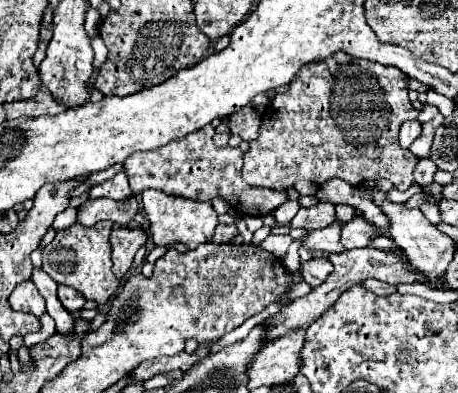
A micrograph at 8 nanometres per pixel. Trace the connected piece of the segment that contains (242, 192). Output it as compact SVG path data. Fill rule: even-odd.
M206 125L188 137L180 137L162 145L154 151L134 153L124 161L124 173L130 181L130 189L134 193L142 193L144 189L160 189L168 195L180 195L198 201L210 201L214 197L222 197L242 215L258 215L264 217L278 209L284 201L288 201L286 191L274 191L266 187L246 185L242 179L242 149L238 147L216 147L212 141L214 127Z

